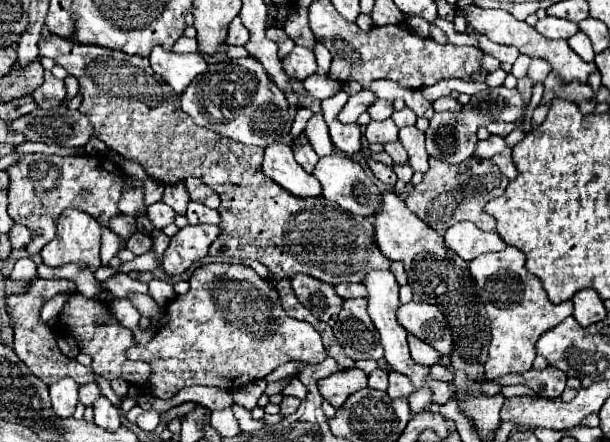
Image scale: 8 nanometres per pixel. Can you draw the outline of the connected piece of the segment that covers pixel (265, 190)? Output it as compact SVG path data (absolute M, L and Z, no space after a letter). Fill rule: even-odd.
M52 33L42 35L38 49L42 57L54 59L58 65L62 65L68 71L68 75L74 75L78 79L80 93L82 93L82 105L78 111L90 119L94 127L92 131L94 137L104 141L108 149L112 149L114 153L126 159L136 159L152 179L164 185L174 185L192 175L192 177L200 177L206 185L210 185L220 195L222 199L218 207L218 213L222 219L220 235L212 243L210 255L256 259L262 265L266 265L274 273L272 283L282 297L282 305L286 313L290 317L310 323L316 331L320 331L328 355L334 357L342 369L354 367L354 361L346 357L344 349L334 337L332 327L328 323L320 323L316 317L312 317L312 313L304 305L298 303L294 291L290 289L288 277L296 273L306 273L312 277L352 277L352 283L360 283L368 269L372 267L388 269L390 259L382 255L382 251L376 247L376 241L374 241L372 217L362 217L362 215L344 211L338 207L338 203L332 203L324 197L308 197L308 199L294 197L292 193L284 191L278 183L272 183L272 179L264 177L260 171L264 149L236 143L228 137L222 137L220 133L214 133L206 127L192 123L192 117L180 109L180 97L172 91L172 87L168 87L168 83L164 83L164 79L160 79L160 75L152 71L148 57L124 55L124 51L104 49L98 45L80 45Z

